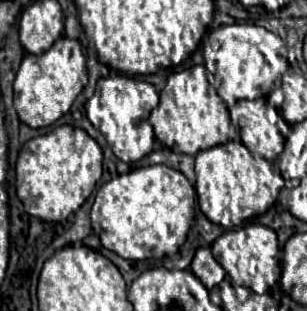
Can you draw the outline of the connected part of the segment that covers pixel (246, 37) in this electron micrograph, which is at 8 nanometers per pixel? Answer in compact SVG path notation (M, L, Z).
M254 24L220 26L216 32L212 32L210 38L218 38L220 47L217 49L211 45L203 47L207 79L226 103L231 122L238 129L242 108L237 106L237 103L244 99L256 100L258 98L265 98L268 102L268 97L274 89L274 82L277 82L288 70L286 46L280 40L280 36Z

